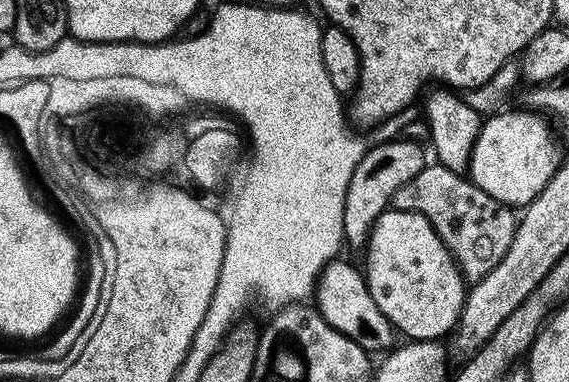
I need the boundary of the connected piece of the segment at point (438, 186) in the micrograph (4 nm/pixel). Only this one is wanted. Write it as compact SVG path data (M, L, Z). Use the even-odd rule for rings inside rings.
M438 164L427 166L424 170L415 170L410 180L401 184L397 192L391 197L391 206L396 210L415 210L433 224L437 236L445 244L445 248L451 253L452 260L459 265L459 272L463 275L468 283L474 284L481 281L509 252L509 244L513 244L515 227L517 225L517 214L514 209L489 196L481 188L477 188L470 177L462 173L450 170Z

